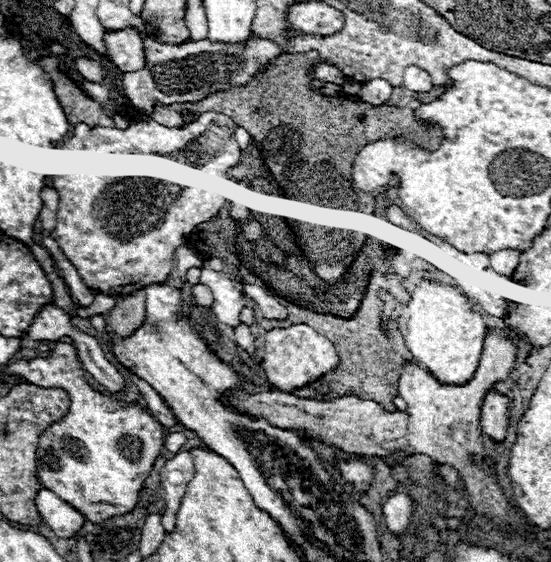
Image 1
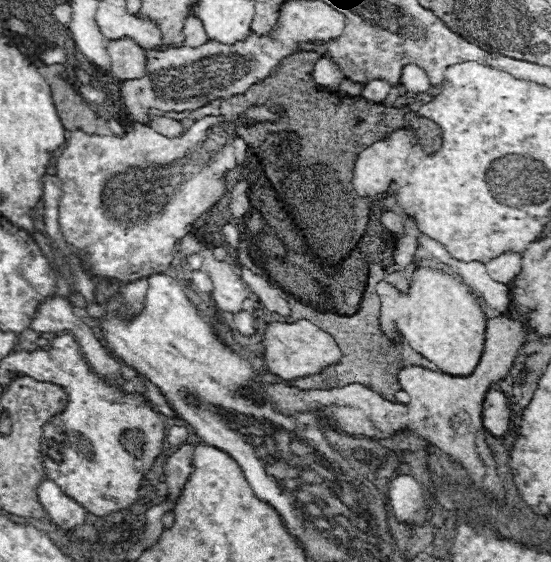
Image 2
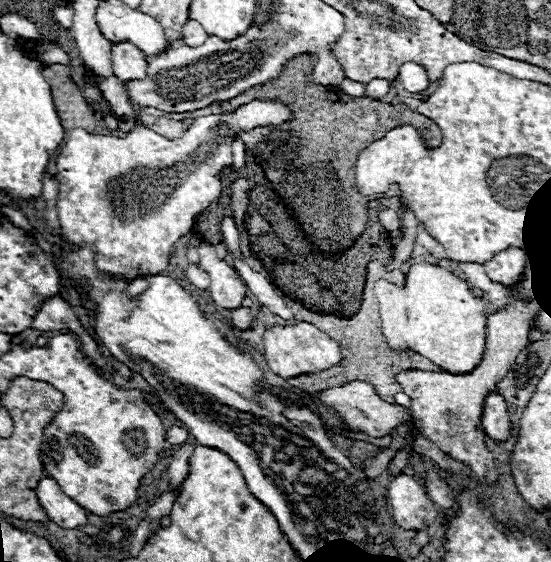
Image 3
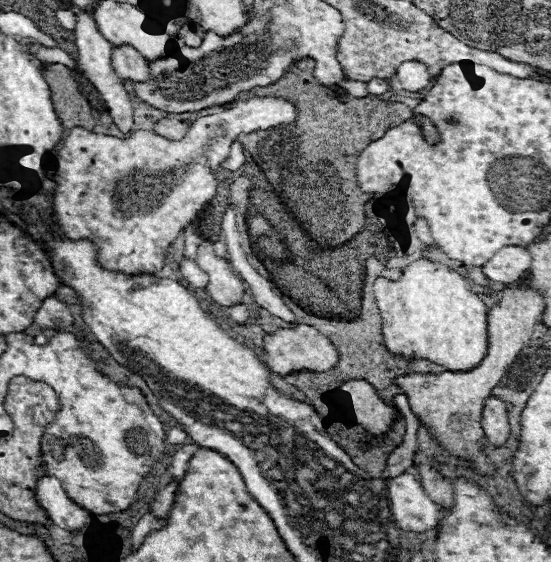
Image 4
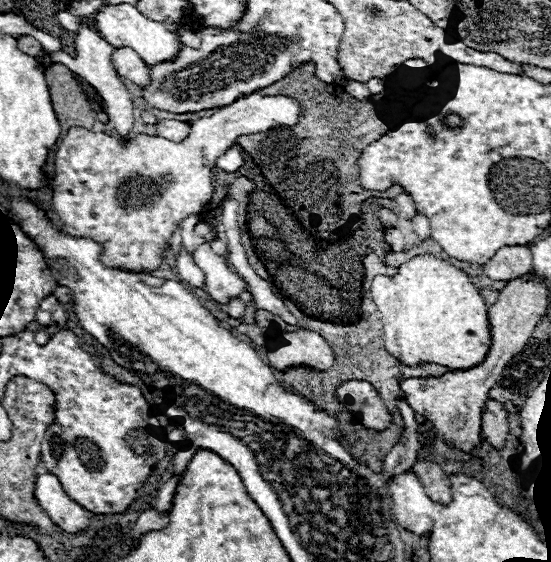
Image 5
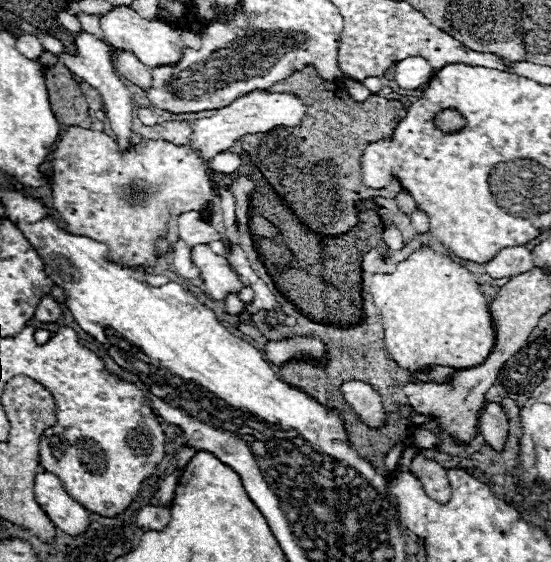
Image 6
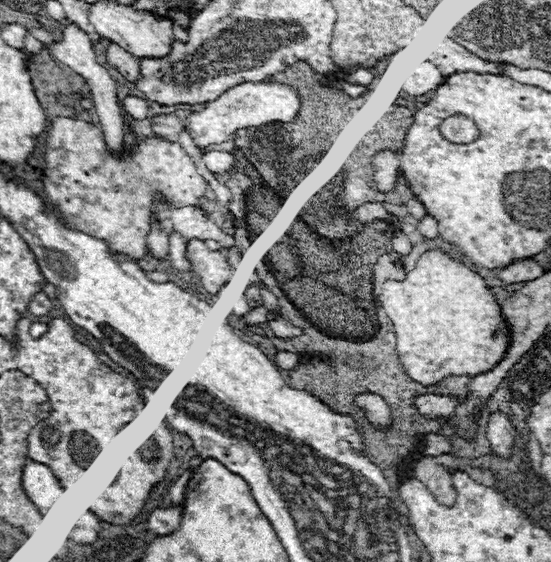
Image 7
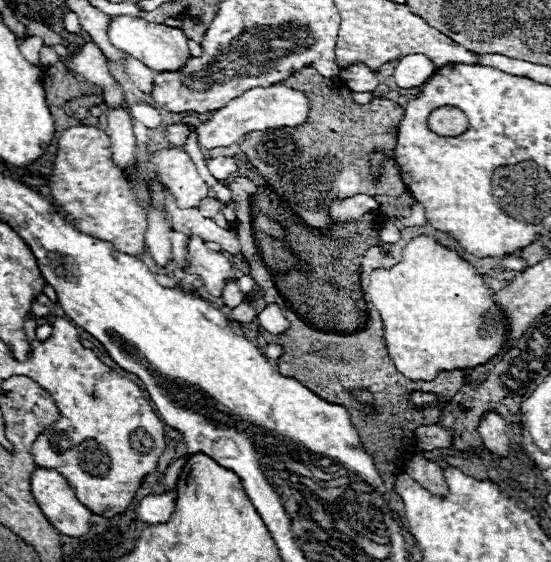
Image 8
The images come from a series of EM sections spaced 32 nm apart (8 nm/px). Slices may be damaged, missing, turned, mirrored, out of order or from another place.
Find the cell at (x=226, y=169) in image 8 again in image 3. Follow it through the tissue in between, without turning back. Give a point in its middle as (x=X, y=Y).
(x=239, y=148)

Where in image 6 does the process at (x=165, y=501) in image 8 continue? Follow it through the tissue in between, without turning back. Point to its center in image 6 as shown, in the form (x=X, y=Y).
(x=153, y=517)

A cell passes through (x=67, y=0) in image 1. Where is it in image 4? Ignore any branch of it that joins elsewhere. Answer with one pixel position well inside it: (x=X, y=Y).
(x=67, y=19)

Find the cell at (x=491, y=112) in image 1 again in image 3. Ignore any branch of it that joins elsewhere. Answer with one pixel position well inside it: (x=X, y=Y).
(x=493, y=185)

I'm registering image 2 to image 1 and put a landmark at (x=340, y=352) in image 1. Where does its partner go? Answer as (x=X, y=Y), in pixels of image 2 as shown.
(x=341, y=347)

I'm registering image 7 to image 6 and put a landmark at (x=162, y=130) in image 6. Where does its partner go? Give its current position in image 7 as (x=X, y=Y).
(x=153, y=123)

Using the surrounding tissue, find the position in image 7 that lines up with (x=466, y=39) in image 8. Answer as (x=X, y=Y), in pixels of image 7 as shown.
(x=476, y=47)

